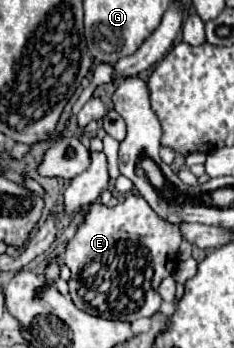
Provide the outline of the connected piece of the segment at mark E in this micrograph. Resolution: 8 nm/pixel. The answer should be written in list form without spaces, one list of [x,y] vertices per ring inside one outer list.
[[[126,193],[124,203],[118,203],[116,207],[106,207],[100,201],[96,201],[86,209],[82,225],[66,245],[64,263],[72,271],[68,287],[74,305],[84,313],[116,321],[136,321],[140,317],[152,317],[162,305],[158,285],[164,277],[174,273],[180,243],[182,235],[176,229],[176,225],[170,225],[164,219],[160,219],[140,195]]]

